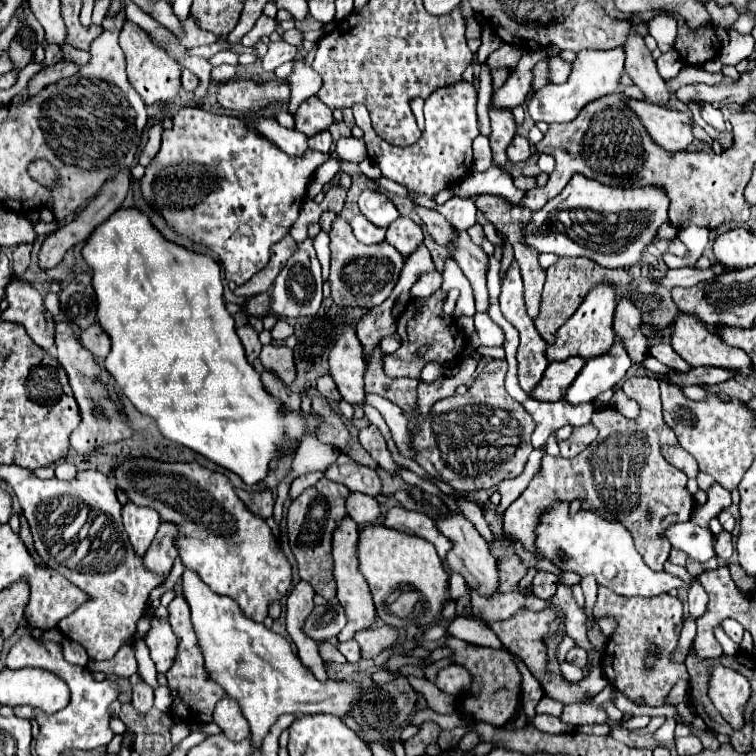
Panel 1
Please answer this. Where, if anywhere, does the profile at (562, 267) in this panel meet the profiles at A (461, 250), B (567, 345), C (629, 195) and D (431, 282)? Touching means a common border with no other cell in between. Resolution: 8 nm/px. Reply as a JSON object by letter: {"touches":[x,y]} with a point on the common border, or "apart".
{"A":"apart","B":{"touches":[582,302]},"C":{"touches":[594,261]},"D":"apart"}

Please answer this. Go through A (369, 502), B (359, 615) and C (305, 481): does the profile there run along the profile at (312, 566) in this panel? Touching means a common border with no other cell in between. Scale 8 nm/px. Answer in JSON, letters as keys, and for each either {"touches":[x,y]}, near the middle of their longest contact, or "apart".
{"A":{"touches":[345,504]},"B":{"touches":[333,558]},"C":{"touches":[307,488]}}

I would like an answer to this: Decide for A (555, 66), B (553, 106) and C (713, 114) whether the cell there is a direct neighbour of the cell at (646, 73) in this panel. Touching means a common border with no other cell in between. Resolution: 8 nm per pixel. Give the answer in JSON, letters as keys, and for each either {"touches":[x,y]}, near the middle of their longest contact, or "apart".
{"A":"apart","B":{"touches":[624,61]},"C":"apart"}

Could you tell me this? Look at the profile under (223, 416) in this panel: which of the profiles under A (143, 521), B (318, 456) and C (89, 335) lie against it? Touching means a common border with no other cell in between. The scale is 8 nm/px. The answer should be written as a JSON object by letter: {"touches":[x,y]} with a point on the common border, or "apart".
{"A":"apart","B":{"touches":[302,439]},"C":{"touches":[108,336]}}

